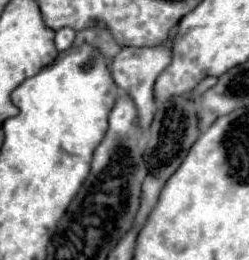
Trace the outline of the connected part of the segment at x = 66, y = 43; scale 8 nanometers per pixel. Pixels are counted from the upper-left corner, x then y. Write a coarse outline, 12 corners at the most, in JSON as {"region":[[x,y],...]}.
{"region":[[70,27],[56,31],[56,49],[70,49],[76,31]]}

